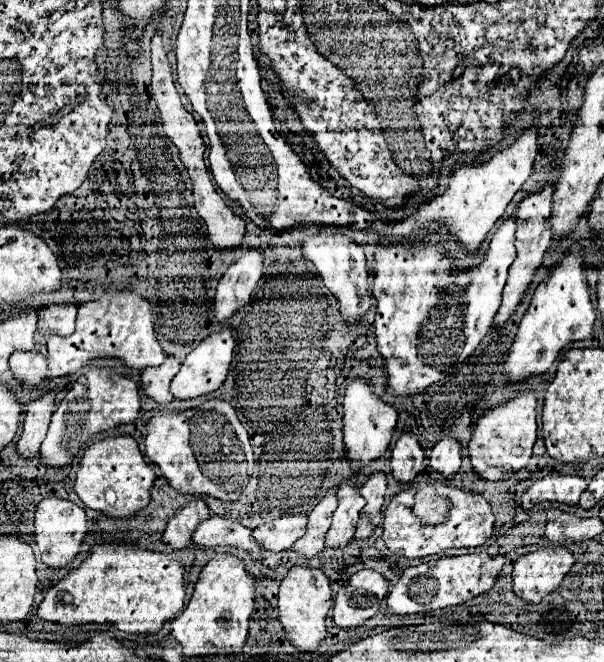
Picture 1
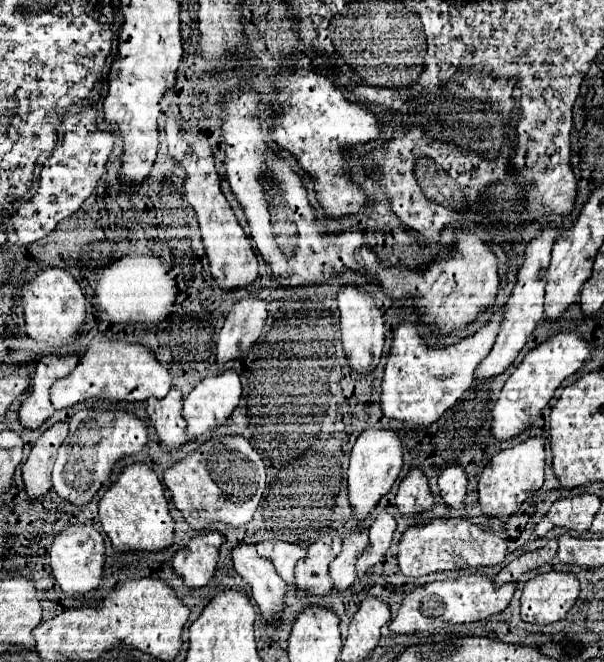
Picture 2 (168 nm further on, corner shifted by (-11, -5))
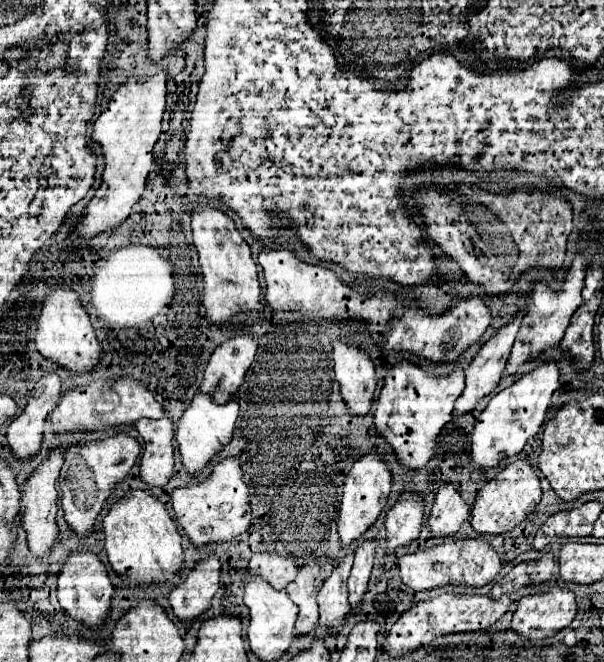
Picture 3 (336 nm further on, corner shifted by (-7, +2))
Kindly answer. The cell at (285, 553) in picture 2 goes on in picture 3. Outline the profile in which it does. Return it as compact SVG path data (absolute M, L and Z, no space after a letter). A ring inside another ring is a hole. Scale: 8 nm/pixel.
M265 552L265 554L253 554L247 572L261 576L275 590L283 590L289 582L295 580L297 566L295 566L293 558L285 558L285 556L273 554L273 552Z

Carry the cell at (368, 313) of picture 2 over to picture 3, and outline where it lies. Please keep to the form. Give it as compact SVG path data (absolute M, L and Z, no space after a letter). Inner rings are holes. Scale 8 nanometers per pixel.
M345 342L333 346L333 370L341 388L341 398L349 414L365 416L371 410L375 396L375 364L371 358Z

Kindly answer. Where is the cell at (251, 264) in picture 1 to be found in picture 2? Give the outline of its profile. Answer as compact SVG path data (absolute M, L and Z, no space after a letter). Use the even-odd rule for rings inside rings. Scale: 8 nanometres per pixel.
M257 295L239 299L229 315L217 339L217 361L225 363L247 353L247 349L259 339L267 319L267 301Z

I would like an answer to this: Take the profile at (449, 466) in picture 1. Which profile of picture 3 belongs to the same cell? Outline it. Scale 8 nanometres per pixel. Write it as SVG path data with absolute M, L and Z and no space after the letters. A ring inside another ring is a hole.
M453 484L441 486L427 520L431 538L447 538L457 534L467 516L469 516L469 506L457 494Z

